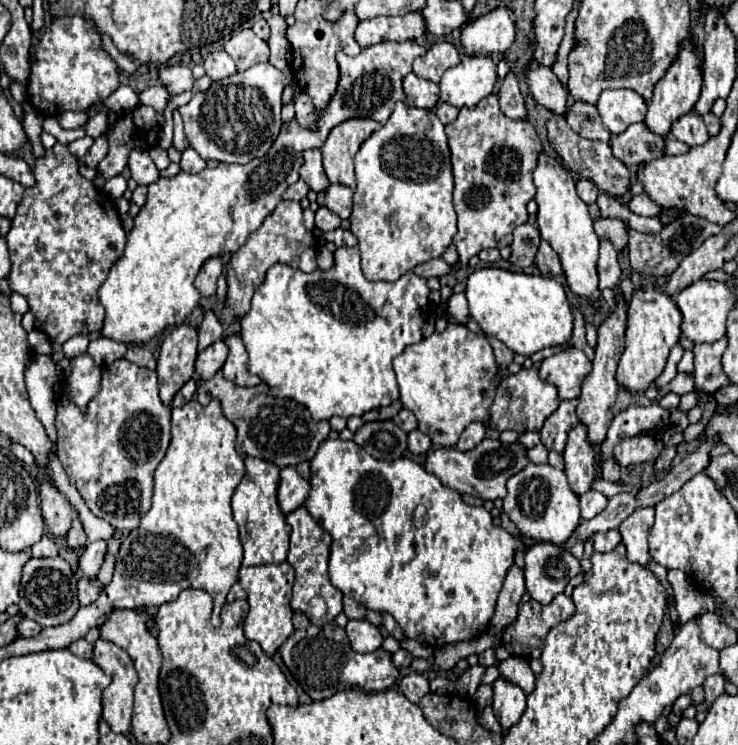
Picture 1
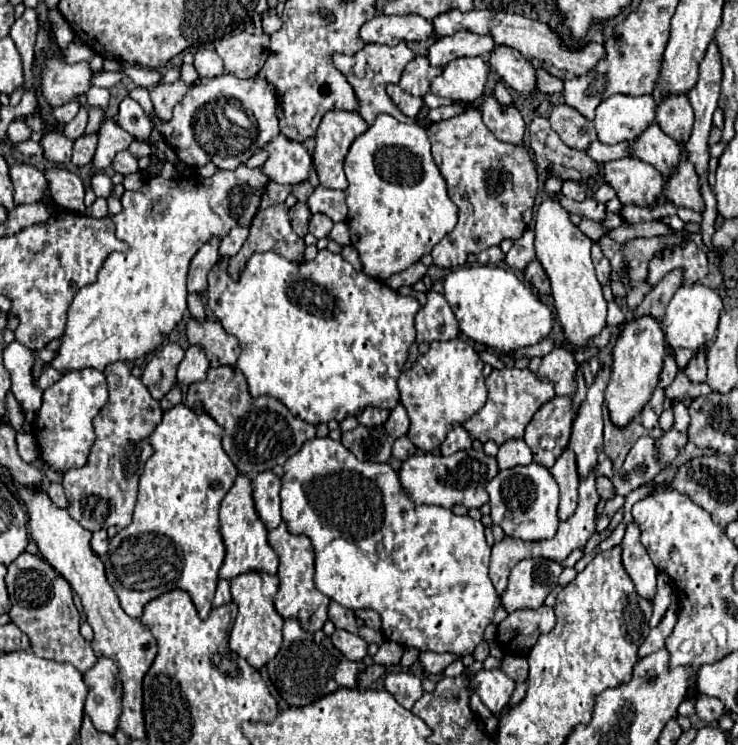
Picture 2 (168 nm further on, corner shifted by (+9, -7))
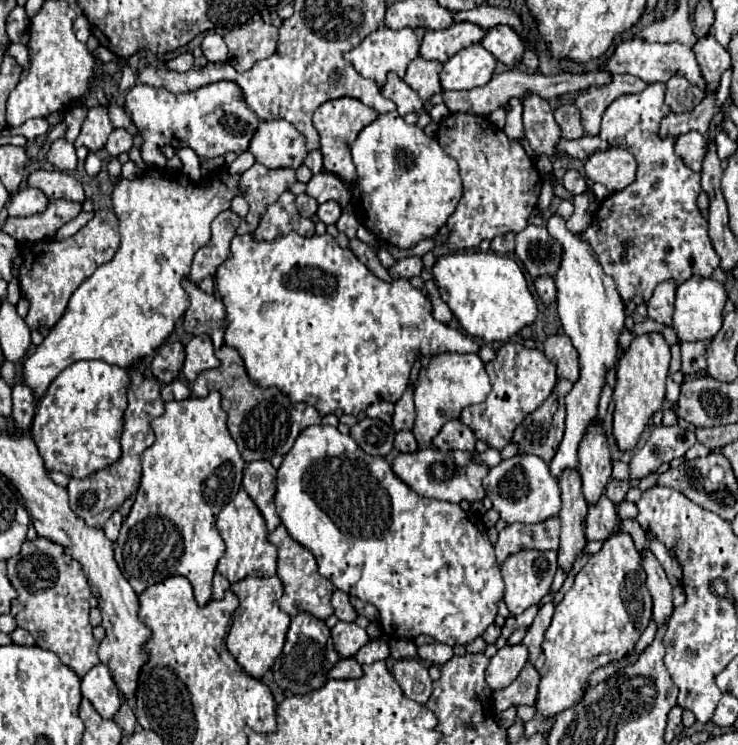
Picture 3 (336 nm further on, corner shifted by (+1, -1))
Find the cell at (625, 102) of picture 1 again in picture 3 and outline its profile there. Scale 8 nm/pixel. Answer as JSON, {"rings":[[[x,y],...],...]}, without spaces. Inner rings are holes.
{"rings":[[[652,83],[640,93],[618,97],[606,109],[606,113],[602,117],[600,139],[604,139],[606,143],[610,143],[614,147],[628,149],[636,157],[636,163],[638,163],[636,181],[626,185],[624,189],[608,195],[606,199],[602,199],[596,213],[592,215],[590,225],[584,231],[576,233],[576,237],[580,241],[590,243],[590,247],[594,249],[606,275],[614,277],[622,301],[630,301],[636,295],[640,295],[644,301],[648,301],[652,297],[652,291],[656,289],[656,285],[660,285],[664,281],[674,281],[678,287],[678,285],[682,285],[682,281],[686,281],[694,275],[710,277],[712,271],[720,265],[718,255],[708,237],[706,219],[700,215],[700,209],[696,205],[696,199],[702,191],[700,173],[686,167],[682,157],[676,155],[676,151],[674,151],[676,137],[660,137],[658,135],[660,121],[670,111],[668,105],[664,103],[664,91],[666,91],[664,83]]]}

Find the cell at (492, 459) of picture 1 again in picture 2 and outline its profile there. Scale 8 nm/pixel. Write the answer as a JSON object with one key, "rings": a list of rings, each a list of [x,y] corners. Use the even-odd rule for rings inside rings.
{"rings":[[[468,449],[458,451],[450,457],[444,457],[440,453],[420,453],[406,459],[400,467],[400,481],[404,491],[416,501],[426,505],[442,505],[442,507],[454,507],[464,505],[468,509],[482,507],[488,503],[486,483],[498,475],[498,461],[496,457],[486,455],[482,449]]]}

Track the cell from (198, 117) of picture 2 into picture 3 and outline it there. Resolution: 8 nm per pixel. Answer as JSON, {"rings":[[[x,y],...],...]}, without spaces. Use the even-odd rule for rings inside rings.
{"rings":[[[230,81],[204,85],[188,93],[170,93],[164,87],[136,83],[128,89],[124,107],[144,139],[140,155],[148,169],[165,169],[167,158],[160,154],[160,147],[164,145],[172,145],[174,149],[190,147],[198,157],[218,157],[228,151],[242,153],[248,149],[254,125],[260,121],[242,101],[238,85]]]}

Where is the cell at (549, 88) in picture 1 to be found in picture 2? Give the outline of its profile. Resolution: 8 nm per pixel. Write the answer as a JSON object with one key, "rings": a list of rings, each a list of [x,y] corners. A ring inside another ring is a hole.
{"rings":[[[496,47],[492,51],[488,63],[490,63],[490,67],[494,67],[494,71],[500,75],[500,79],[506,81],[522,97],[530,97],[538,91],[536,69],[518,51],[514,51],[510,47]]]}

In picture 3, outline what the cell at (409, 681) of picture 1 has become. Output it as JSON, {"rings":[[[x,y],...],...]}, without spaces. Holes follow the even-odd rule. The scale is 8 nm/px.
{"rings":[[[400,659],[392,667],[392,675],[402,687],[404,695],[418,701],[426,703],[428,697],[432,695],[432,679],[428,675],[428,669],[416,661],[416,659]]]}

